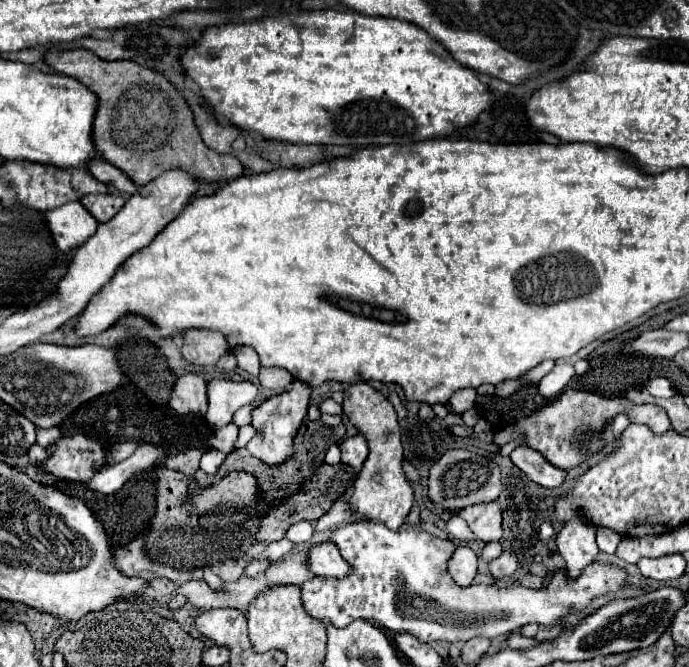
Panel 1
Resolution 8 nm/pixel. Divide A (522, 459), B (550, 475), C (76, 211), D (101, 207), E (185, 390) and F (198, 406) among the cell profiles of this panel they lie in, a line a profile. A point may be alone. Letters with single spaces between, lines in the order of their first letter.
A B
C
D
E F

